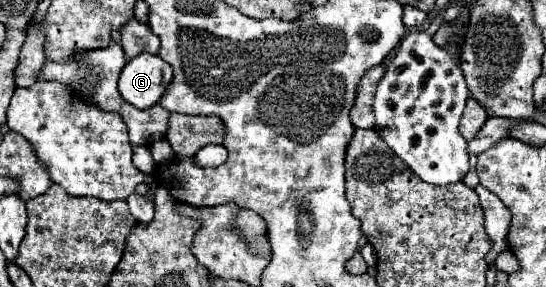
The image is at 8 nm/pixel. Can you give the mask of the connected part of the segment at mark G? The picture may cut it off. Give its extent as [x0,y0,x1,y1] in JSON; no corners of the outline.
[119,52,173,108]

